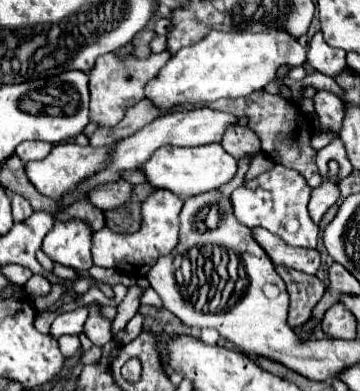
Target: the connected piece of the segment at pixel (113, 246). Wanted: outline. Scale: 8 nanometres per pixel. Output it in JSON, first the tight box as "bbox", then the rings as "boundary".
{"bbox":[93,190,183,278],"boundary":[[[157,190],[143,202],[141,228],[133,234],[117,234],[109,228],[101,228],[93,234],[93,262],[103,268],[115,268],[119,272],[141,278],[157,262],[157,258],[171,254],[177,248],[179,234],[179,212],[183,200],[169,190]]]}

